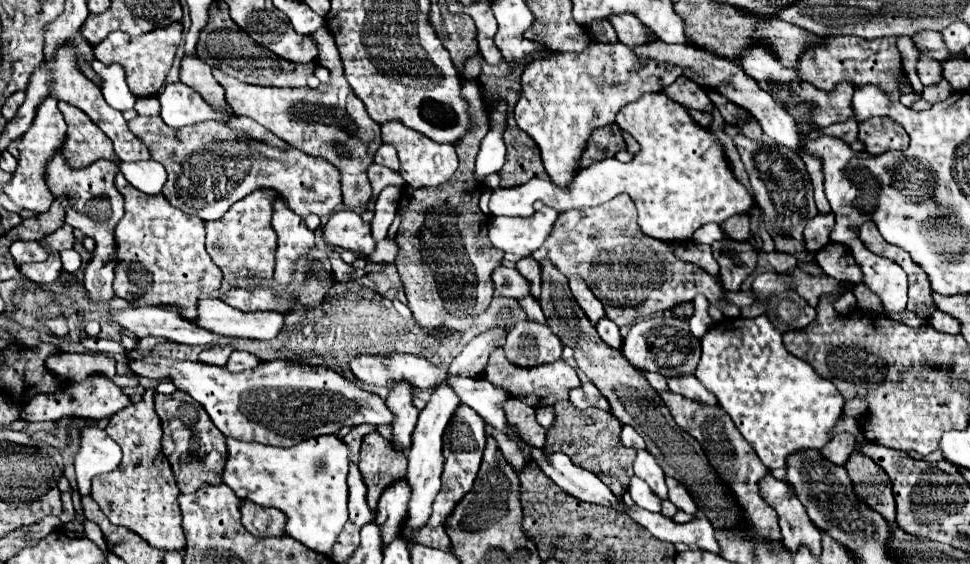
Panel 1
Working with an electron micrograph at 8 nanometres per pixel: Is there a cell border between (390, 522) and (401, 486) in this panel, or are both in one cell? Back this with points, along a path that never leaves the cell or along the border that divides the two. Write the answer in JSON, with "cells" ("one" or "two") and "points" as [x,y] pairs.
{"cells":"one","points":[[394,505]]}

